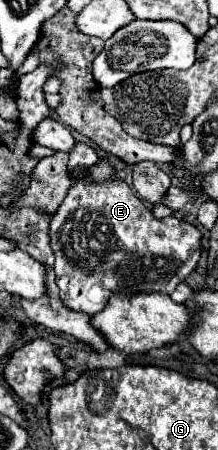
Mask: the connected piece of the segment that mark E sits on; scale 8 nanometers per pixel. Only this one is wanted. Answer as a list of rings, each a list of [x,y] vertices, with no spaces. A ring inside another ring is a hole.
[[[122,179],[102,185],[76,183],[70,187],[66,199],[50,221],[50,247],[56,255],[54,273],[60,287],[62,301],[74,309],[88,315],[100,313],[112,295],[126,293],[172,293],[180,281],[184,281],[196,267],[200,257],[200,231],[190,223],[172,217],[156,219],[144,201],[130,189]]]

